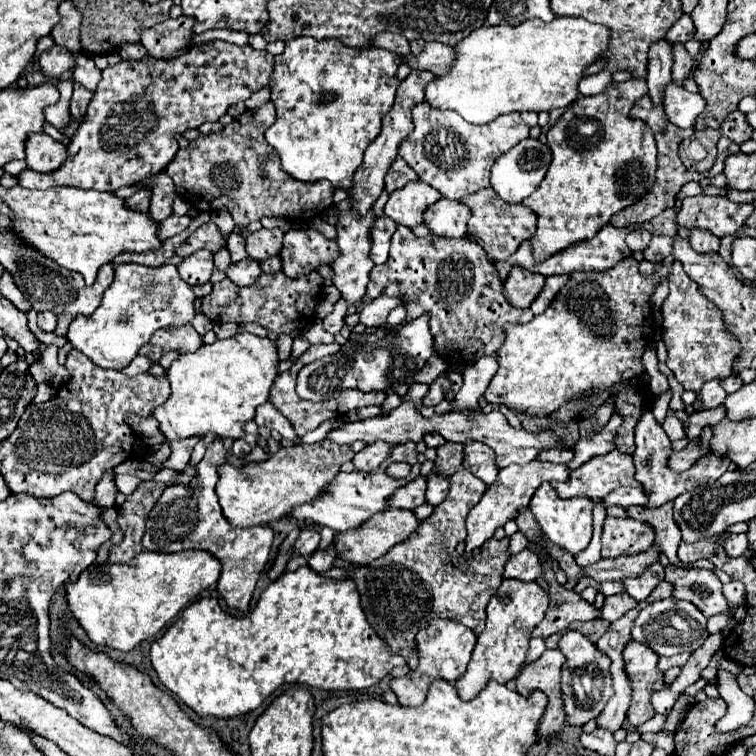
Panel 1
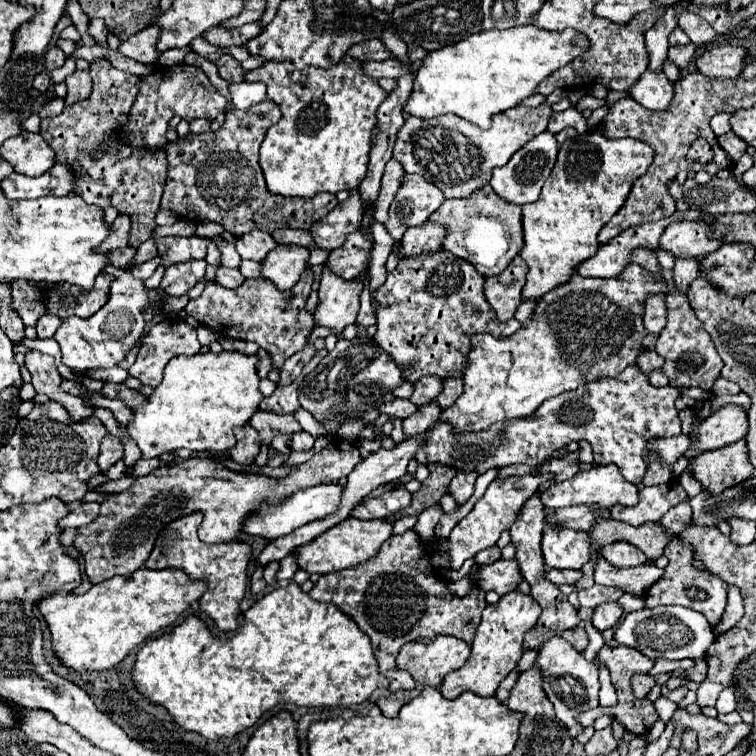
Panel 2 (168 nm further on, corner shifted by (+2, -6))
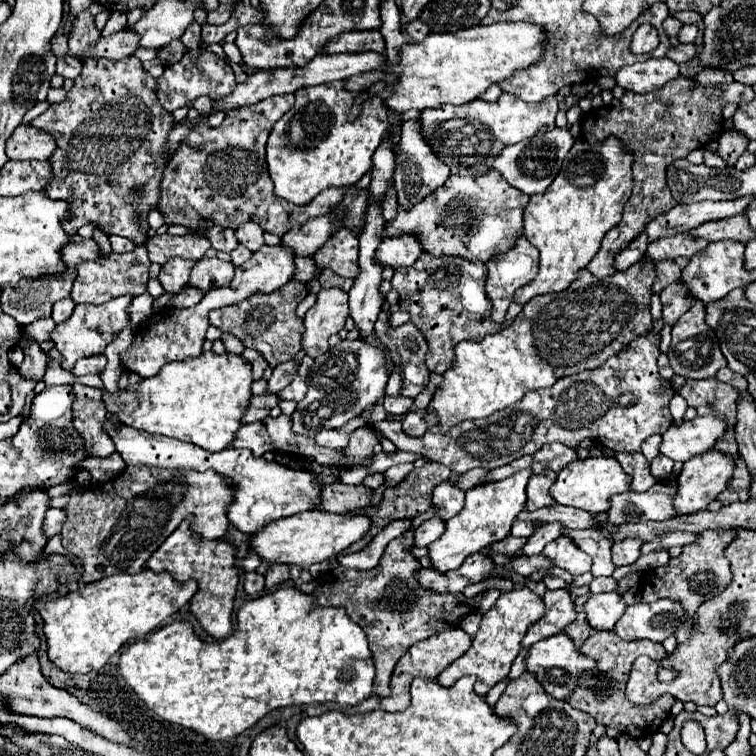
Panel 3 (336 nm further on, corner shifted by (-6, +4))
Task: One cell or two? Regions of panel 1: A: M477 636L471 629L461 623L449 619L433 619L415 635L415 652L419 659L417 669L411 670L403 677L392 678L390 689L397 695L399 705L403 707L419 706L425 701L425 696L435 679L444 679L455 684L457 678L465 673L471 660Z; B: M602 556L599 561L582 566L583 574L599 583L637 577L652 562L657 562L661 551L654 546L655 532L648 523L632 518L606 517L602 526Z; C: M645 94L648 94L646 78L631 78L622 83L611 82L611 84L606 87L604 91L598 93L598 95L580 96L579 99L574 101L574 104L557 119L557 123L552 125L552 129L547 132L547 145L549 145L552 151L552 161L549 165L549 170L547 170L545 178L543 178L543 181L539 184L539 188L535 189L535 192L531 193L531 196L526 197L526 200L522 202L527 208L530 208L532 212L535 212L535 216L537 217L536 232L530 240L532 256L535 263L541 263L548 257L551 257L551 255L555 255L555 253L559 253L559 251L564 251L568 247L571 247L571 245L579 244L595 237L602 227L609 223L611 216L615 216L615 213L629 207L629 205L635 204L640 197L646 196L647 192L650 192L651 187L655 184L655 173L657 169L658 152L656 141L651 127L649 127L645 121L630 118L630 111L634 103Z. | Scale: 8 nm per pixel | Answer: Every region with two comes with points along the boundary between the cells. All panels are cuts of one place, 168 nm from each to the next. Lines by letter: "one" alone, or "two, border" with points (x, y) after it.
A: one
B: two, border (653, 546), (634, 555), (602, 557)
C: one

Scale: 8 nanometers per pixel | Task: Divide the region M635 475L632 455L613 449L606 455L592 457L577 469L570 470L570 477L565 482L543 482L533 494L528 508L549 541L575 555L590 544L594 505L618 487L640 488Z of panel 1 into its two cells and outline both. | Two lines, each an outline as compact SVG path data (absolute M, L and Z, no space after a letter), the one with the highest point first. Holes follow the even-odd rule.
M613 449L606 455L592 457L577 469L570 470L570 477L565 482L552 482L552 486L558 493L558 497L570 499L571 497L588 497L594 503L601 498L606 497L608 493L618 487L626 486L640 488L639 480L635 477L636 469L633 464L632 455L622 453L618 449Z
M543 482L533 494L528 508L530 508L539 524L539 528L549 541L553 545L557 545L557 547L575 555L586 549L590 544L593 532L593 507L595 504L588 497L560 498L550 482Z

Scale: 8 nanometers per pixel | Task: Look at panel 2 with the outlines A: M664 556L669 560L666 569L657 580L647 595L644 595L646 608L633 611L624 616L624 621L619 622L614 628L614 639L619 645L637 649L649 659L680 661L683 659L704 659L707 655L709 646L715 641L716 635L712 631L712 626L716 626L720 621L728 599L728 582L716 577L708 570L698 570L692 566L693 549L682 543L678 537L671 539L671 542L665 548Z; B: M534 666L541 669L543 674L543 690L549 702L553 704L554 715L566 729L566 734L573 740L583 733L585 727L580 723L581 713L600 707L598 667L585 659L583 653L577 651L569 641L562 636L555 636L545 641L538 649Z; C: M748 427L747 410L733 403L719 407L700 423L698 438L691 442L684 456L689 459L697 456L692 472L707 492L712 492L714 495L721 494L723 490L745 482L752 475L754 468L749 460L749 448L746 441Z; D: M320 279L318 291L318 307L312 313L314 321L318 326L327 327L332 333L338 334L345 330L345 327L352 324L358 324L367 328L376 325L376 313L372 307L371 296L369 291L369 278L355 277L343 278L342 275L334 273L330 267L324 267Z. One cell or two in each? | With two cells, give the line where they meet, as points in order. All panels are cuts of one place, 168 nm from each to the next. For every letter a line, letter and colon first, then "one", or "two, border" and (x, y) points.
A: two, border (646, 608), (652, 608), (658, 604), (680, 604), (701, 613), (711, 626)
B: one
C: two, border (745, 438), (740, 438), (724, 446), (705, 450), (697, 456)
D: two, border (363, 279), (363, 287), (358, 297), (359, 309), (356, 314), (356, 323)

